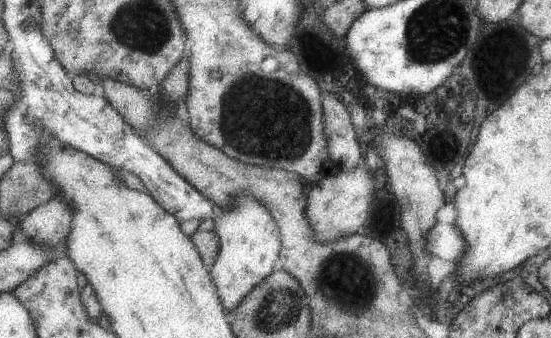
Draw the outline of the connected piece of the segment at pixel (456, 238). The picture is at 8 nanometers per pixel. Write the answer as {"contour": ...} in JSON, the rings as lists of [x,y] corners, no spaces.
{"contour":[[[437,223],[427,235],[427,250],[443,260],[461,262],[467,256],[467,240],[457,224]]]}

